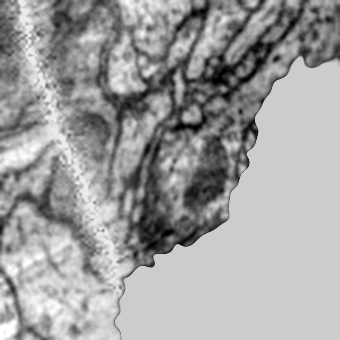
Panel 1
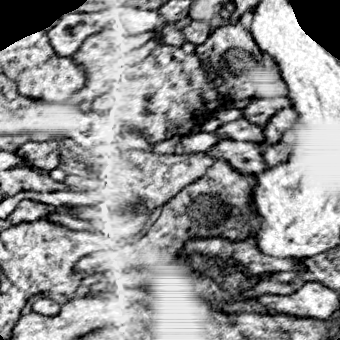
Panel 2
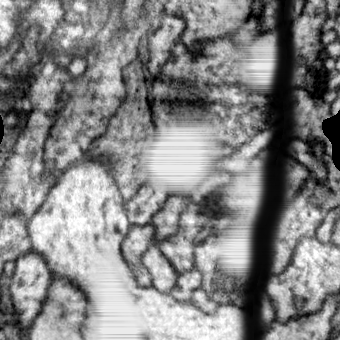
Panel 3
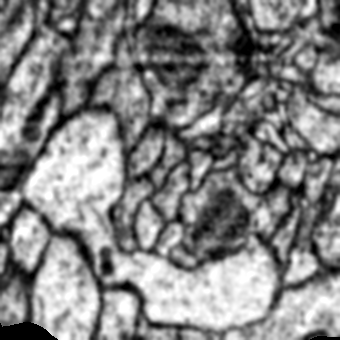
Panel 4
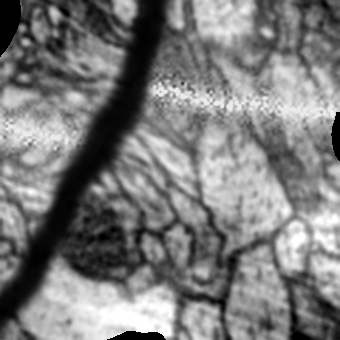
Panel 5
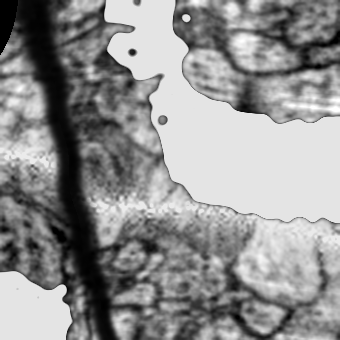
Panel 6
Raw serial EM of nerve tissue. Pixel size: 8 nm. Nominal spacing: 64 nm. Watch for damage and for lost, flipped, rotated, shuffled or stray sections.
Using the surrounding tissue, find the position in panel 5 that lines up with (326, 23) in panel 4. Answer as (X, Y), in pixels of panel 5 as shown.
(45, 78)

